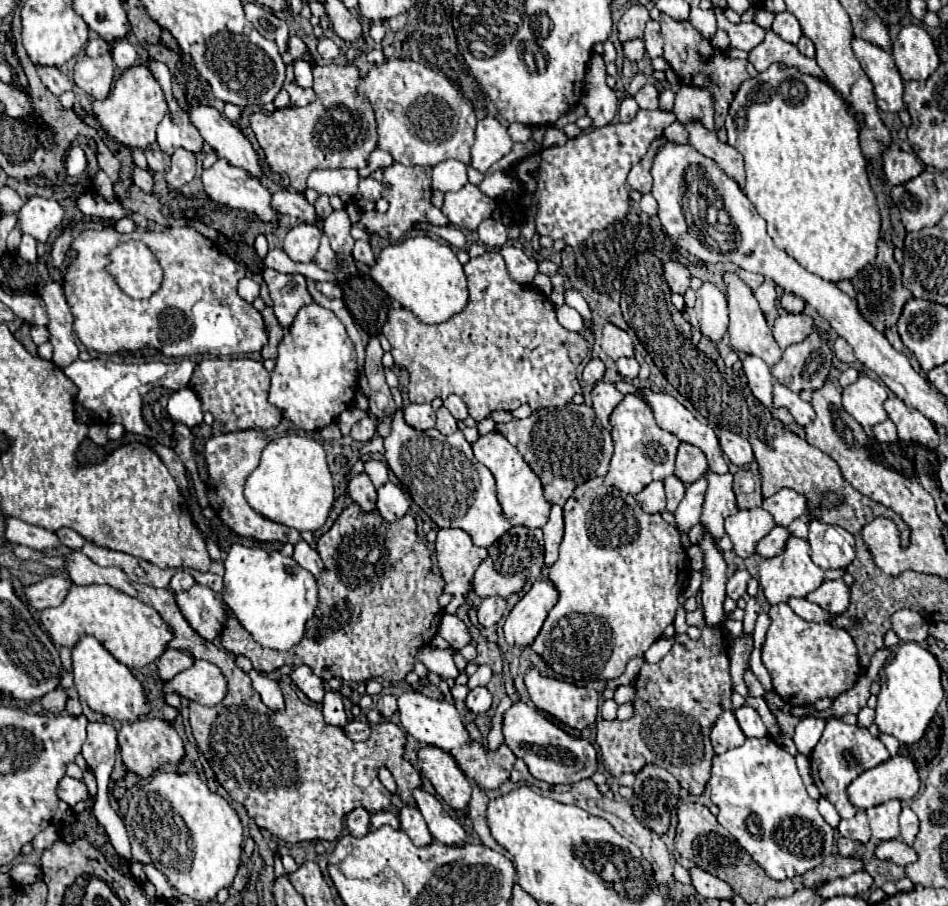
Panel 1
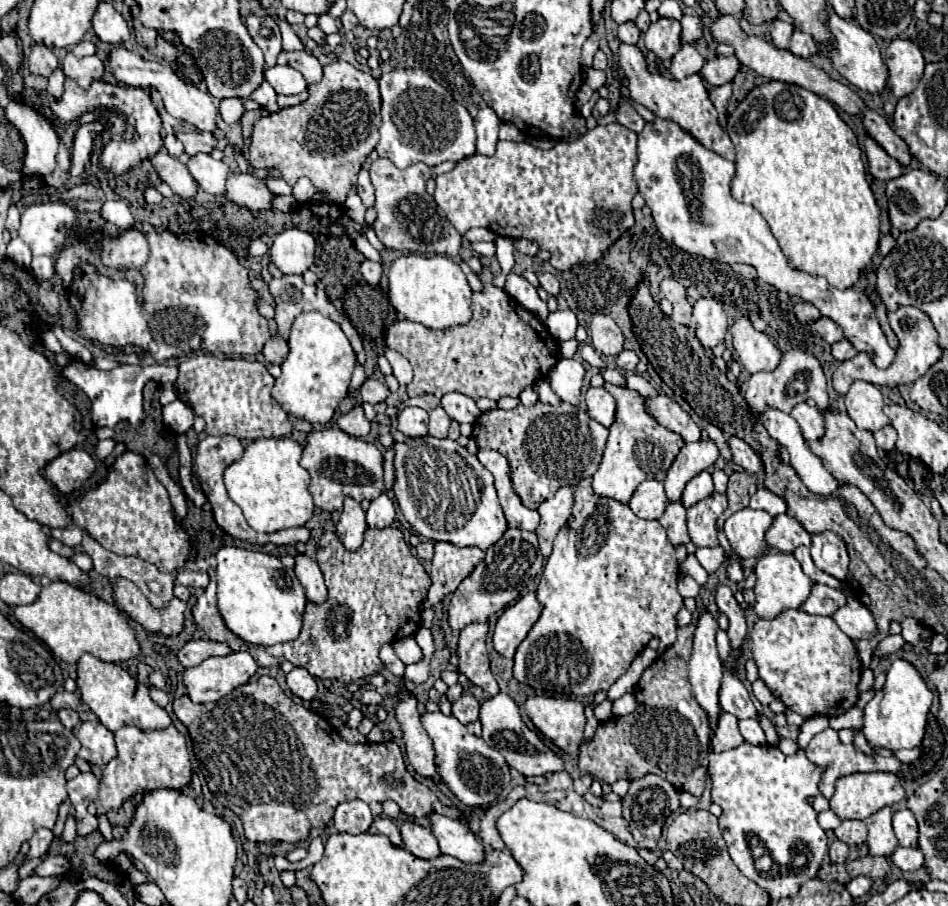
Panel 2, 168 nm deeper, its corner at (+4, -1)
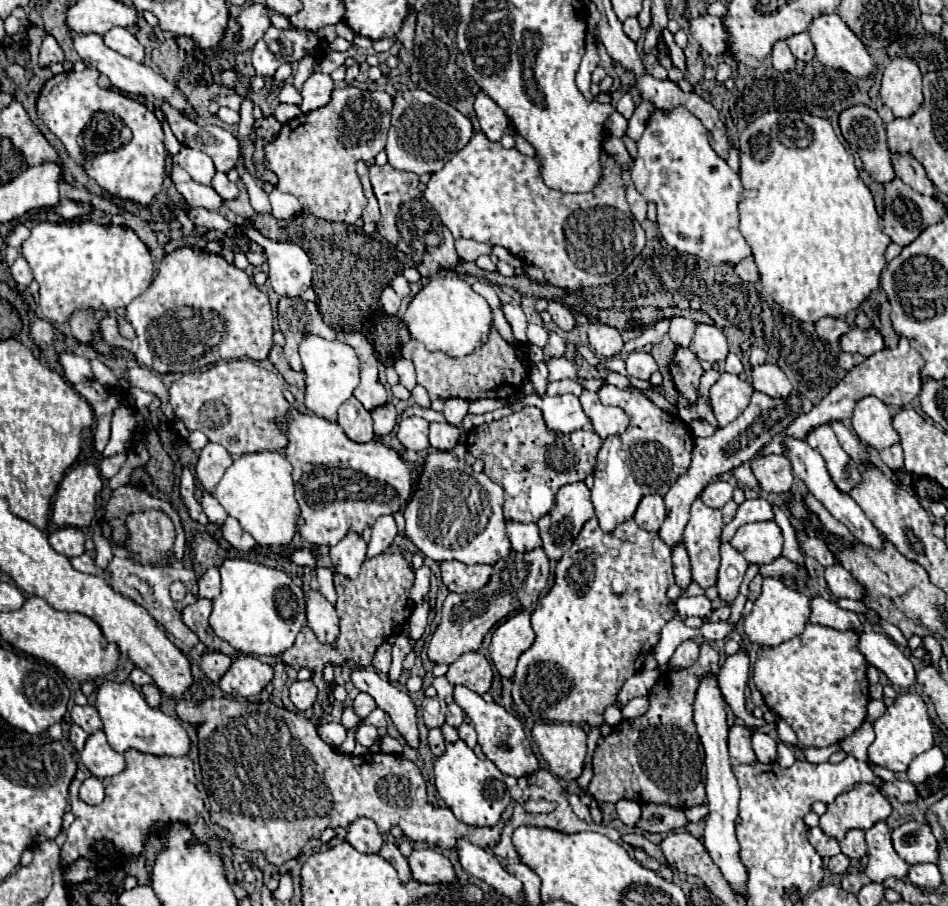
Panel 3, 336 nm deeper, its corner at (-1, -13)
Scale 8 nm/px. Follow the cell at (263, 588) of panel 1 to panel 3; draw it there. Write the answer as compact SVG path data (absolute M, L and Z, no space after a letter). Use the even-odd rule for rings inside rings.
M225 560L219 570L223 586L209 616L213 632L241 654L277 656L291 648L299 630L307 624L303 590L285 572L257 562Z

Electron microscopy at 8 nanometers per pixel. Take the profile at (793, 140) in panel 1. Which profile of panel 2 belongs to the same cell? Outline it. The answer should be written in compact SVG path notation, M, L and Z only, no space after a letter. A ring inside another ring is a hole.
M772 80L748 92L728 116L726 132L736 146L732 196L752 204L764 216L792 268L810 276L824 276L834 288L852 288L878 250L880 208L866 180L858 140L834 106L796 84Z

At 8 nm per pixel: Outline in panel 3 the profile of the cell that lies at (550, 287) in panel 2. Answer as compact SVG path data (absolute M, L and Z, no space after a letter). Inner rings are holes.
M549 300L547 312L551 314L553 322L555 322L561 330L573 330L573 314L569 312L567 306L563 306L563 304L557 302L557 300Z

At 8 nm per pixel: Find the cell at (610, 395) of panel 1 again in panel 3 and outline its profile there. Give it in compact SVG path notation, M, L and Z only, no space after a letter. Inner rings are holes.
M583 392L579 396L581 406L585 410L585 414L589 416L593 430L601 436L615 436L627 430L629 426L629 418L621 408L613 408L613 406L603 406L599 396L595 392Z

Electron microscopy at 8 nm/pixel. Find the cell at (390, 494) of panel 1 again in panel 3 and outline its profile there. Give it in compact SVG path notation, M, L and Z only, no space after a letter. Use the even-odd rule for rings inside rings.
M379 516L373 524L373 534L369 540L369 548L367 548L367 556L377 556L383 554L395 540L397 536L397 524L393 520L393 516Z

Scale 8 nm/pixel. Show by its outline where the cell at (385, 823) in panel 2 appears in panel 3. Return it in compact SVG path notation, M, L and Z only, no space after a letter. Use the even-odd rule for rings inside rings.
M385 842L379 854L381 854L385 860L389 860L389 862L395 866L395 870L399 872L399 878L401 878L401 882L407 882L407 880L411 878L411 870L409 870L407 858L405 858L405 856L399 852L397 844L393 844L393 842Z

